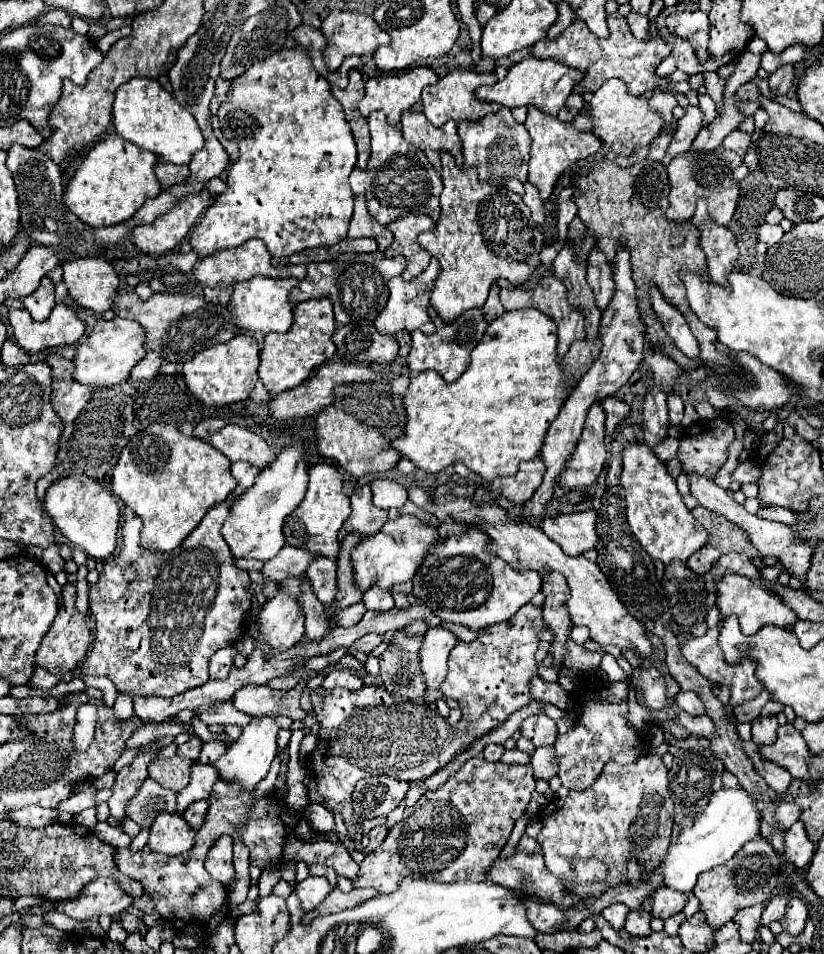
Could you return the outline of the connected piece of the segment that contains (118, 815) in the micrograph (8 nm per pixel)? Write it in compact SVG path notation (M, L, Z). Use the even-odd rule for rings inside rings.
M155 748L153 752L143 752L141 756L137 756L133 760L133 764L129 764L121 772L117 772L117 780L115 780L115 786L113 786L113 796L109 798L109 808L111 808L111 816L119 824L125 822L125 818L127 818L125 816L125 806L137 794L139 786L145 782L147 766L155 758L157 752L159 752L159 748Z

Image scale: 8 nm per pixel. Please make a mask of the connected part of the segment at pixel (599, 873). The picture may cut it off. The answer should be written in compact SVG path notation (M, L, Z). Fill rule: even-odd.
M593 858L593 860L577 860L573 862L575 870L575 882L589 882L589 880L605 880L605 862Z

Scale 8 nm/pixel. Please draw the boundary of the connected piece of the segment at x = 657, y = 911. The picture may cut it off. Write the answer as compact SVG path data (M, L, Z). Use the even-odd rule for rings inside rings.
M663 886L663 888L657 888L653 892L651 914L655 918L665 920L665 918L669 918L677 912L683 912L685 904L687 904L687 894L685 892L677 892L677 890L671 890L671 888Z

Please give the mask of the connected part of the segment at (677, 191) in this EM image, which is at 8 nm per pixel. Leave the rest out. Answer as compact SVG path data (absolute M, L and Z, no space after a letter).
M691 148L687 154L683 156L675 156L669 166L669 184L671 184L671 192L669 192L669 210L665 212L665 216L669 220L675 222L683 222L683 220L691 220L693 212L695 212L695 202L699 198L707 200L707 208L709 208L709 216L717 222L727 226L733 218L733 212L737 208L739 202L739 194L741 194L741 186L739 182L733 178L733 168L729 168L715 152L701 152Z

